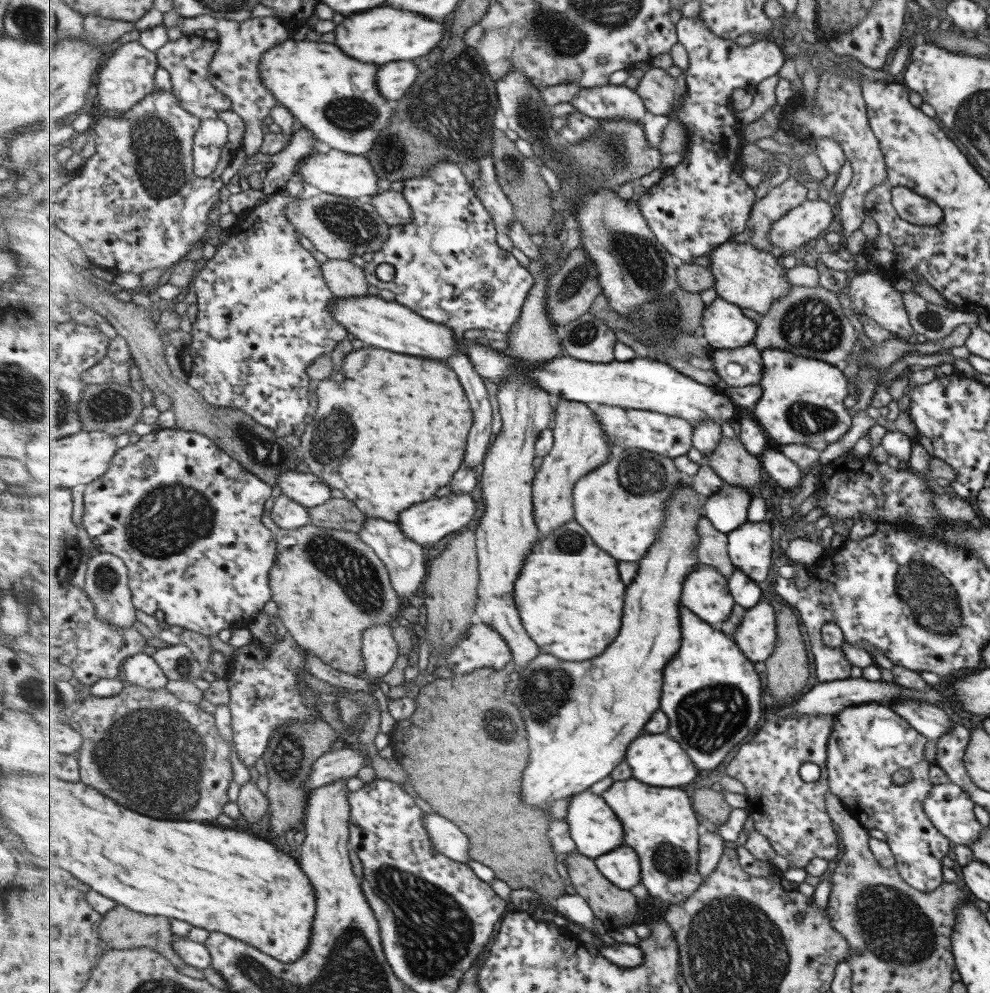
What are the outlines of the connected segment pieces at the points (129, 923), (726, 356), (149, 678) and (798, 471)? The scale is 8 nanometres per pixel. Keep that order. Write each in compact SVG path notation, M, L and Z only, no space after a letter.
M118 905L105 915L100 927L100 936L105 942L105 947L119 950L131 950L134 948L152 948L166 956L177 970L181 970L187 963L177 954L173 942L175 934L172 931L172 919L166 916L149 916L135 912L125 905Z
M754 340L739 350L712 348L711 360L724 388L760 384L765 374L762 352Z
M144 652L131 656L122 668L128 684L138 684L147 690L166 688L170 682L170 678L157 664L154 656Z
M765 449L761 454L762 466L775 480L779 491L795 490L805 475L803 469L782 450Z

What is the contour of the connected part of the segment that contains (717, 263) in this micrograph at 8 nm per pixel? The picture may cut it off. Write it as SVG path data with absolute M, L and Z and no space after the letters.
M730 242L717 247L710 252L710 269L715 275L715 289L720 297L740 307L754 310L761 317L793 286L786 277L787 269L775 258L774 253L755 248L751 243Z

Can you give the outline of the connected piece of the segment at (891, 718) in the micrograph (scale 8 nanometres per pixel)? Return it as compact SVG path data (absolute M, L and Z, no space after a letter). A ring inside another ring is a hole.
M868 702L858 705L855 708L847 708L844 714L837 715L835 719L835 724L833 730L830 732L830 740L827 743L827 762L826 762L826 776L830 781L830 791L831 794L834 794L839 802L844 806L844 808L850 813L850 815L859 821L859 824L866 830L875 828L875 830L881 830L885 834L885 842L888 844L888 847L891 850L893 858L895 858L895 868L899 873L899 876L903 879L903 882L906 882L911 888L919 892L929 892L934 888L937 888L942 881L942 865L941 859L947 855L949 848L949 841L945 836L943 836L932 824L929 822L929 819L925 816L925 813L922 809L922 800L927 796L927 792L930 791L930 788L933 786L931 781L928 779L928 768L930 764L924 759L923 749L925 743L927 742L926 738L919 734L914 728L911 728L909 724L901 717L895 715L890 708L883 706L879 703ZM901 768L907 768L911 770L912 777L904 785L895 785L891 782L891 774L901 770Z

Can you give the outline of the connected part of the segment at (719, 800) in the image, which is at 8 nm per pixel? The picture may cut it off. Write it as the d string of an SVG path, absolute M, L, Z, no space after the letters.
M700 787L693 790L693 809L700 818L706 818L715 826L725 824L731 814L729 802L725 802L725 792Z

